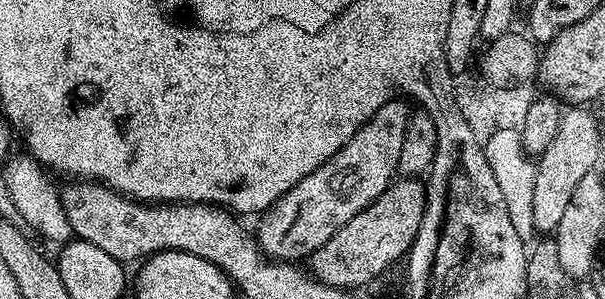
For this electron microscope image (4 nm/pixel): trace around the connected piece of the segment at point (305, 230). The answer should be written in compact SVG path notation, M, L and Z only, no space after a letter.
M401 99L381 105L339 153L303 177L260 216L255 238L270 260L283 263L308 260L339 228L369 207L389 187L398 172L400 150L411 114L407 106Z

